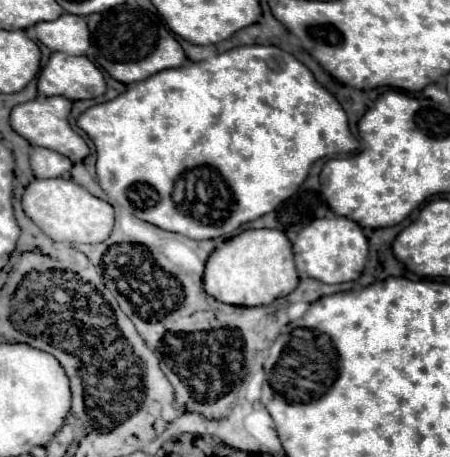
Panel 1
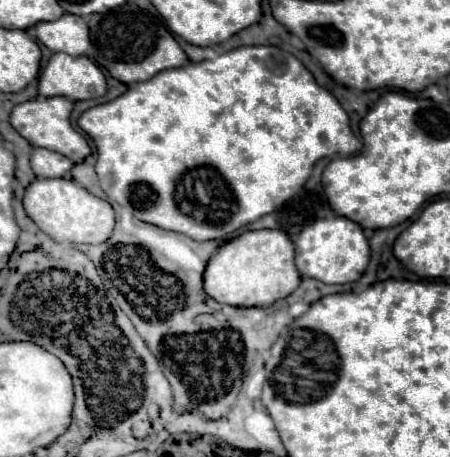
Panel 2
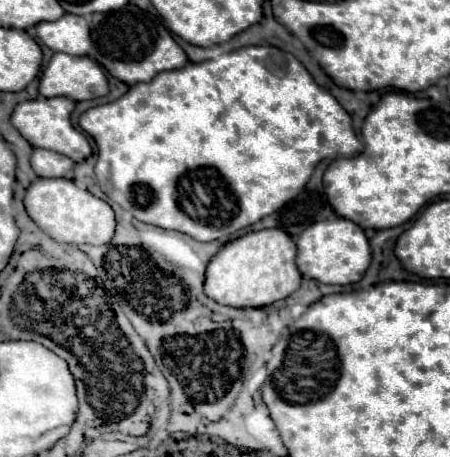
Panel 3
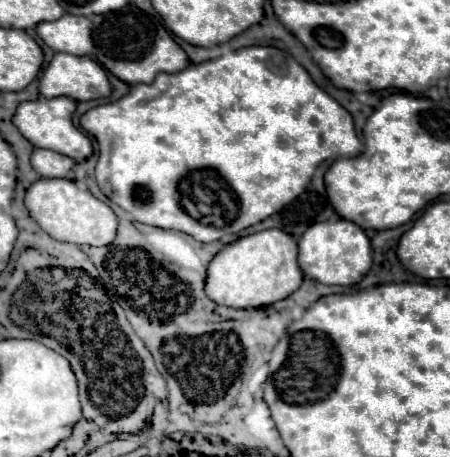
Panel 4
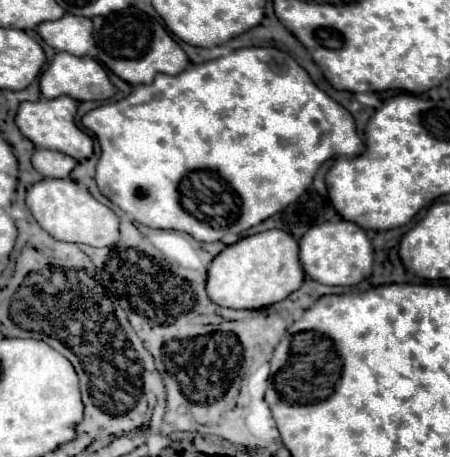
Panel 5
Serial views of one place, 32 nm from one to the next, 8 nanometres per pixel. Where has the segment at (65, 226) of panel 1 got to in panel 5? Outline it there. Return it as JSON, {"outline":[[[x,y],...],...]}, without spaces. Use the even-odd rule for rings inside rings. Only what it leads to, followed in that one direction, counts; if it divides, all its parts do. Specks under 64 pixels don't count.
{"outline":[[[66,178],[66,180],[40,180],[36,182],[28,194],[26,194],[26,206],[30,208],[32,216],[36,218],[36,222],[56,240],[62,242],[74,242],[74,244],[88,244],[88,246],[112,246],[116,244],[116,240],[120,240],[120,220],[118,216],[104,204],[100,204],[96,198],[90,196],[90,192],[80,186],[78,182]]]}

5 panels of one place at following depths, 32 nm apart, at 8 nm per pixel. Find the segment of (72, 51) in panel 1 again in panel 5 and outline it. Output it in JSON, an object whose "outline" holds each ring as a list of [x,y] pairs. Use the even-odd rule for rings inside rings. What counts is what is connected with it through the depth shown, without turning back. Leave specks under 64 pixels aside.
{"outline":[[[66,14],[54,22],[42,22],[38,26],[40,38],[58,52],[70,52],[74,56],[86,56],[94,48],[92,20]]]}

